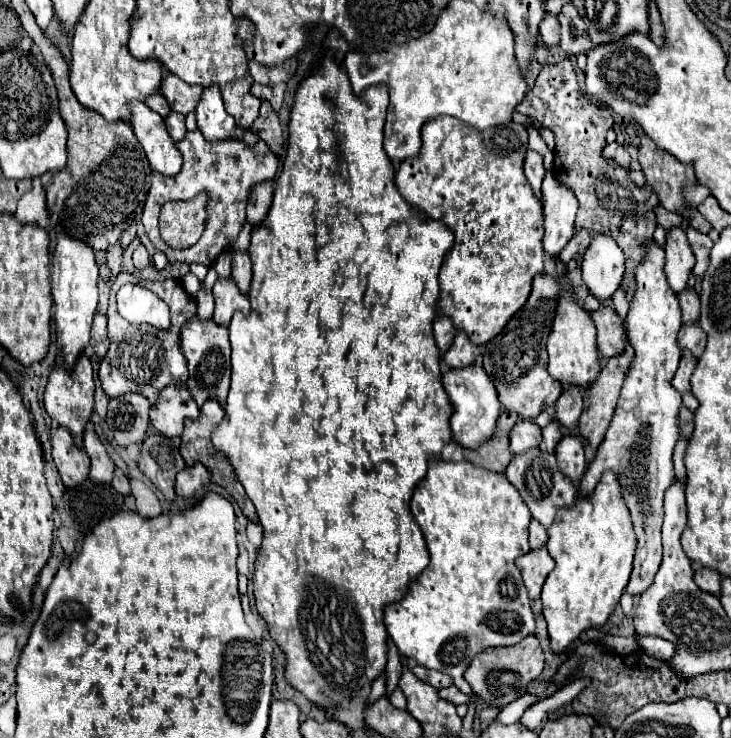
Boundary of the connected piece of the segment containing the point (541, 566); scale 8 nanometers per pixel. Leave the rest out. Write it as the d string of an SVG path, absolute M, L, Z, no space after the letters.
M541 546L537 550L531 550L529 554L517 558L515 564L523 574L523 582L525 582L525 588L529 592L529 598L537 600L541 594L541 586L543 586L547 574L553 570L553 564L555 564L553 558L549 556L547 548Z

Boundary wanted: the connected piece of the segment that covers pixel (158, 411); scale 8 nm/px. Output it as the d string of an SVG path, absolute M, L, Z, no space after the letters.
M169 384L159 392L157 404L151 406L149 420L167 438L177 438L183 432L185 418L197 418L199 406L185 384Z

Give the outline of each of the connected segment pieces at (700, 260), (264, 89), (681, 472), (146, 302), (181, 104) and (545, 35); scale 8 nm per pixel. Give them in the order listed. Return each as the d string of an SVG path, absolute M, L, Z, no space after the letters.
M691 226L687 228L687 238L689 238L691 248L695 252L695 258L697 258L693 274L703 276L707 272L707 268L709 268L709 250L711 250L713 242L711 242L711 238L707 234L701 234L701 232L693 230Z
M253 82L253 86L251 86L251 94L261 98L261 100L269 100L275 110L279 110L281 104L283 104L283 92L285 92L285 84L263 86L259 82Z
M679 440L675 446L675 454L673 454L673 468L675 468L675 478L685 480L685 466L683 466L683 456L685 456L685 448L687 448L687 440Z
M125 284L117 292L117 306L119 314L131 324L151 324L159 330L169 330L169 306L157 298L147 288L137 284Z
M167 74L161 82L161 94L165 96L165 100L169 102L171 110L181 112L181 114L189 114L191 110L195 110L197 100L201 98L203 88L201 86L191 86L185 84L181 78Z
M545 14L545 20L539 24L539 34L541 34L541 40L545 46L549 46L549 48L559 46L561 34L559 34L557 18L553 18L551 14Z

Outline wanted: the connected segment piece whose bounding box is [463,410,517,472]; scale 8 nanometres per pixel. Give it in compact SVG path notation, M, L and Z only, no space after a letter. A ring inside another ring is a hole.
M503 410L501 416L497 418L493 436L475 450L465 448L463 450L465 460L469 460L475 466L493 470L493 472L503 472L507 468L509 460L513 458L513 454L509 450L509 430L513 428L515 422L517 422L517 414Z

